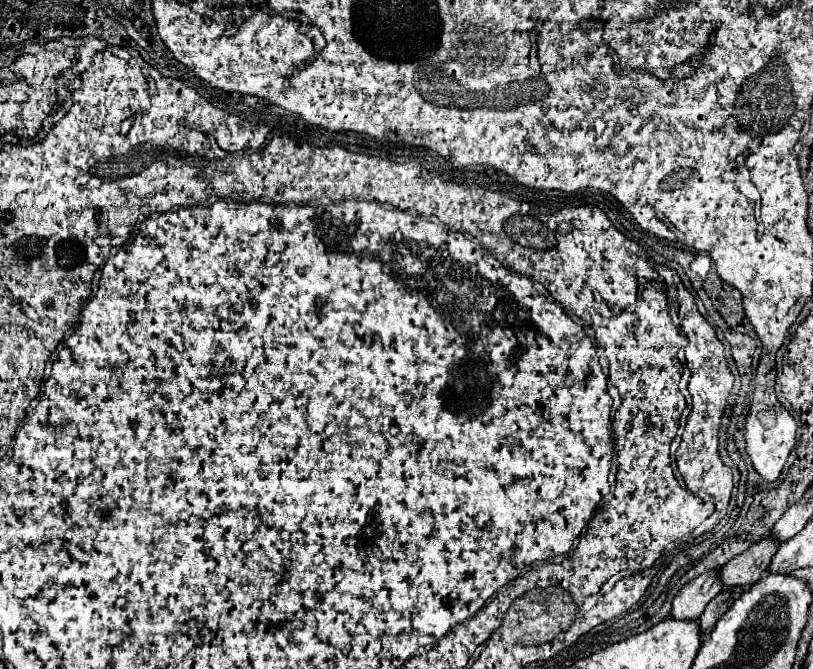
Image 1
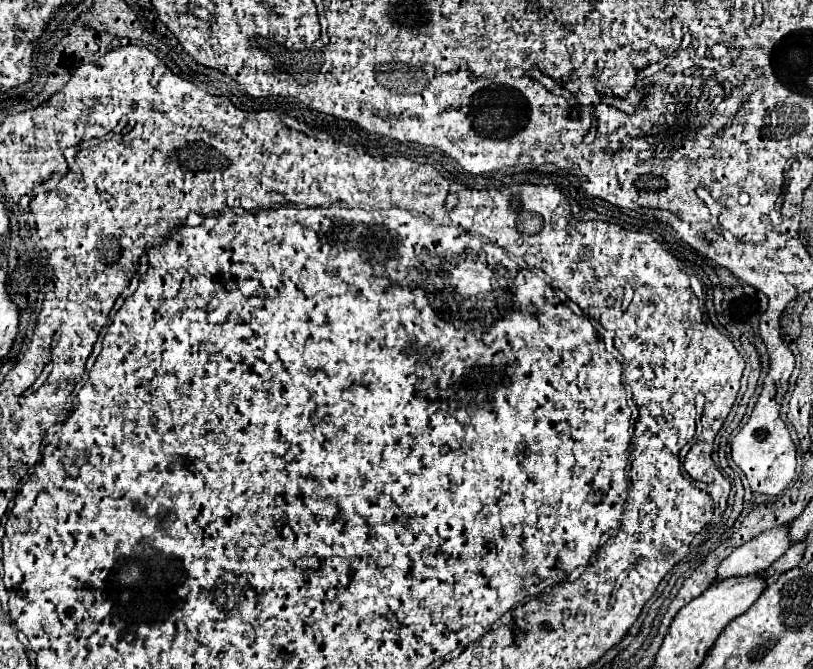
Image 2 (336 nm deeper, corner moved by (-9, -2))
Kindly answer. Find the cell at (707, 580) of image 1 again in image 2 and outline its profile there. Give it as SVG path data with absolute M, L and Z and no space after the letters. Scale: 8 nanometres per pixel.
M787 526L765 530L757 538L739 546L733 554L729 554L719 564L715 582L721 582L721 580L733 578L733 576L761 574L779 556L783 556L789 550L789 546L791 546L791 540L787 536Z

